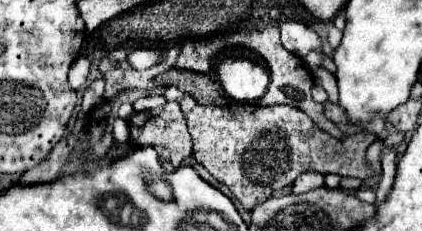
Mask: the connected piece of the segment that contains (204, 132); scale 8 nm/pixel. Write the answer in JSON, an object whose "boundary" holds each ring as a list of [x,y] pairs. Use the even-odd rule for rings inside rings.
{"boundary":[[[196,105],[188,113],[188,129],[192,135],[192,151],[196,161],[202,163],[220,183],[228,185],[232,195],[248,211],[266,201],[274,191],[292,185],[304,171],[350,175],[362,181],[372,175],[372,171],[366,167],[364,153],[368,145],[376,141],[374,135],[354,133],[346,135],[344,139],[334,139],[318,129],[314,121],[306,117],[306,113],[290,105]]]}

